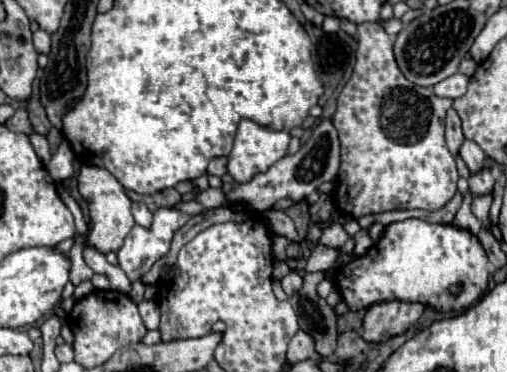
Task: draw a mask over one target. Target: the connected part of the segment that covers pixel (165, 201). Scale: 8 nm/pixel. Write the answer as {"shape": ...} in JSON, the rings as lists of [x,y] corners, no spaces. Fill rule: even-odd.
{"shape":[[[169,188],[169,190],[163,190],[163,192],[155,192],[155,194],[137,194],[137,192],[131,192],[131,190],[125,190],[125,192],[127,192],[127,196],[131,200],[147,204],[151,212],[157,212],[159,208],[173,208],[175,204],[181,202],[181,194],[175,188]]]}

